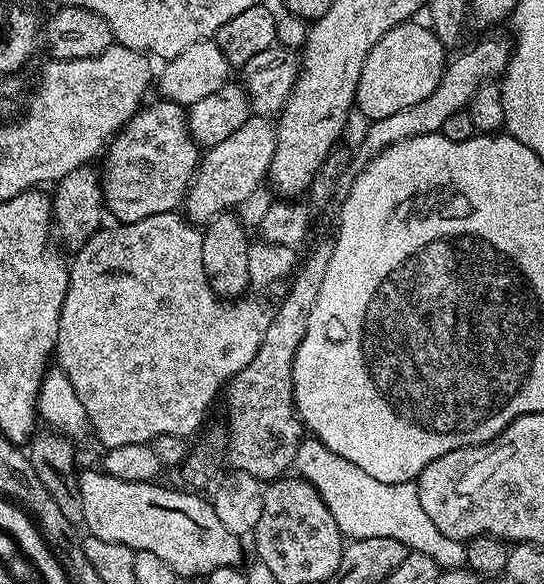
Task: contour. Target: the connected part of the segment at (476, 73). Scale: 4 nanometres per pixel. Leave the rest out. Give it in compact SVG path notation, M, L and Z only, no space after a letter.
M489 38L477 43L460 58L452 57L443 71L437 88L433 88L433 92L429 92L425 100L409 104L409 108L401 108L401 112L393 112L393 116L385 116L385 120L377 120L368 125L367 135L364 136L359 150L357 146L358 157L360 154L363 160L367 160L380 154L387 146L397 144L406 138L422 134L438 134L441 124L445 124L448 116L453 116L453 112L468 109L473 92L480 84L492 81L506 71L512 49L508 41L506 43L501 38Z

